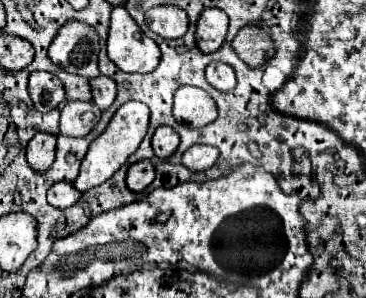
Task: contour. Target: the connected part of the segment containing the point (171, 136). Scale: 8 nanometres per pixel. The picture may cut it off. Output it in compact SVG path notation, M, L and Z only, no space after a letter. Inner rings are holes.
M158 127L156 133L154 133L154 139L152 139L154 155L160 161L166 161L170 155L174 155L178 143L180 143L180 137L178 137L178 133L174 129L170 129L170 127Z

